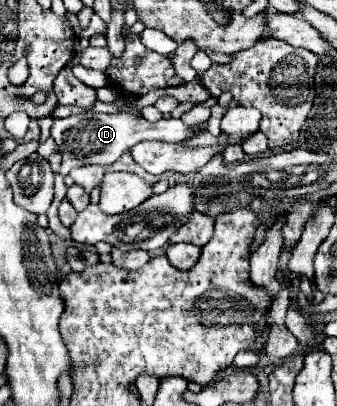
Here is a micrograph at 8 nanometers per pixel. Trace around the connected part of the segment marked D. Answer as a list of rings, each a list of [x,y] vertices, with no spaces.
[[[135,109],[127,111],[117,111],[117,113],[79,113],[79,115],[69,115],[65,119],[55,119],[51,127],[51,137],[57,141],[63,161],[61,161],[61,175],[65,177],[71,169],[75,167],[89,167],[89,165],[99,165],[99,167],[111,167],[123,153],[127,153],[135,143],[145,141],[145,139],[157,139],[157,141],[185,141],[195,135],[199,127],[207,127],[207,123],[187,127],[181,119],[161,119],[157,123],[149,123],[139,115]]]

